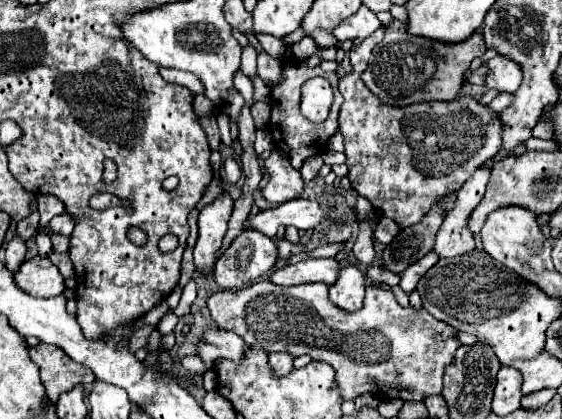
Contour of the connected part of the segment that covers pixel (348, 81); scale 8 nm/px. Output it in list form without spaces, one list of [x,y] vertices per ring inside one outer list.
[[[378,28],[368,40],[358,40],[354,48],[348,52],[352,72],[344,76],[338,84],[344,96],[338,124],[346,144],[344,154],[352,188],[360,196],[370,200],[374,210],[378,210],[382,216],[388,216],[406,228],[414,226],[414,222],[420,222],[422,214],[426,214],[426,210],[430,210],[440,196],[460,190],[462,184],[470,178],[470,174],[474,174],[476,168],[480,168],[502,148],[502,120],[498,112],[490,110],[486,104],[480,104],[480,100],[472,96],[458,96],[450,102],[418,102],[404,108],[394,108],[380,102],[380,98],[366,88],[360,76],[368,66],[372,48],[382,38],[384,28]]]

